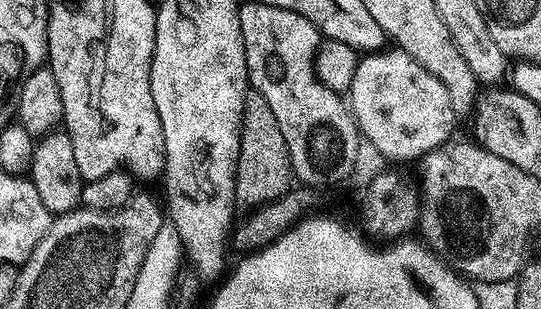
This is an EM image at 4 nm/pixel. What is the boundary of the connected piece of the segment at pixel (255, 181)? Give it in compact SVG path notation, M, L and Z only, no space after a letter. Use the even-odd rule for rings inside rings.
M247 90L244 93L244 115L240 118L240 152L236 162L236 206L255 209L274 201L290 190L294 183L292 162L278 129L278 120L262 93Z

